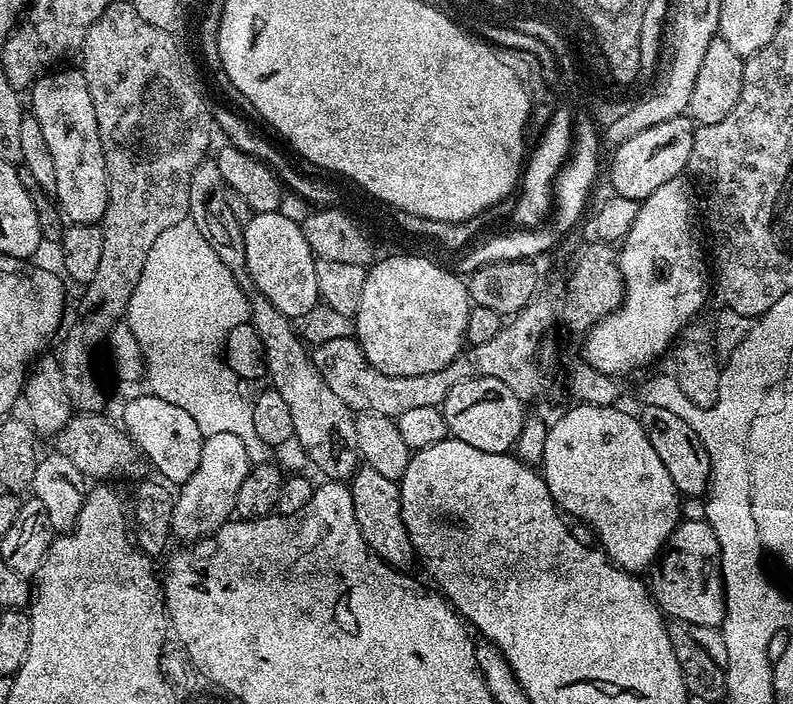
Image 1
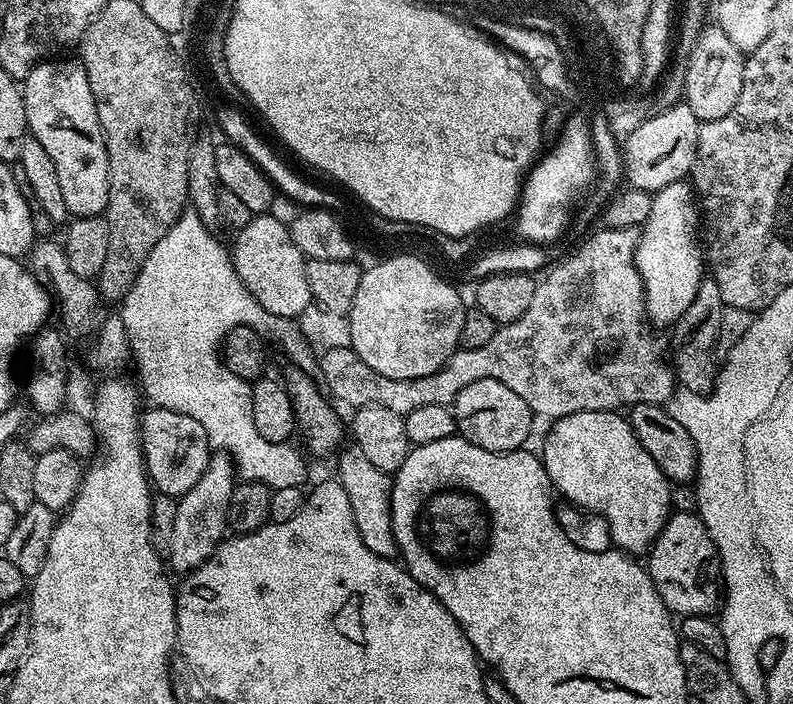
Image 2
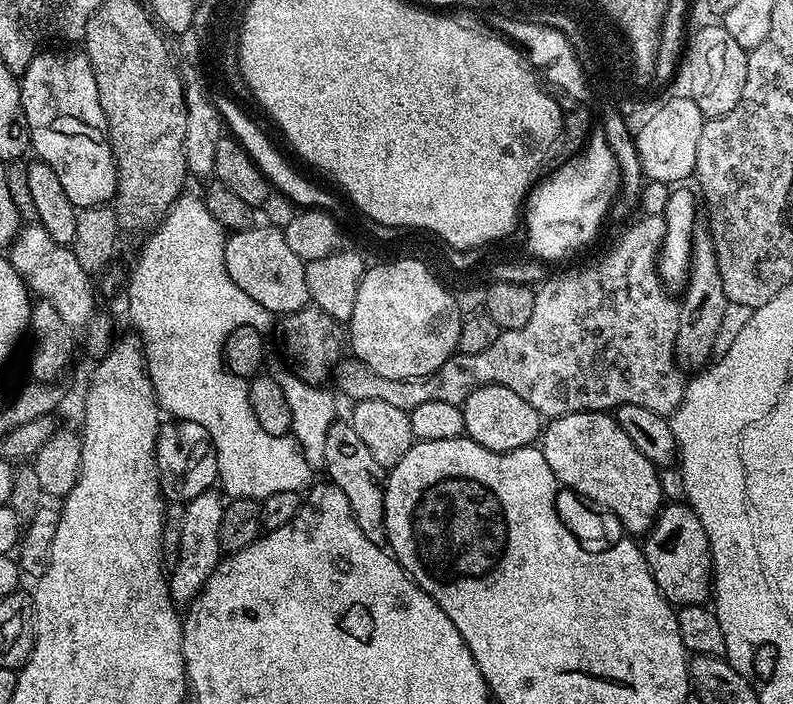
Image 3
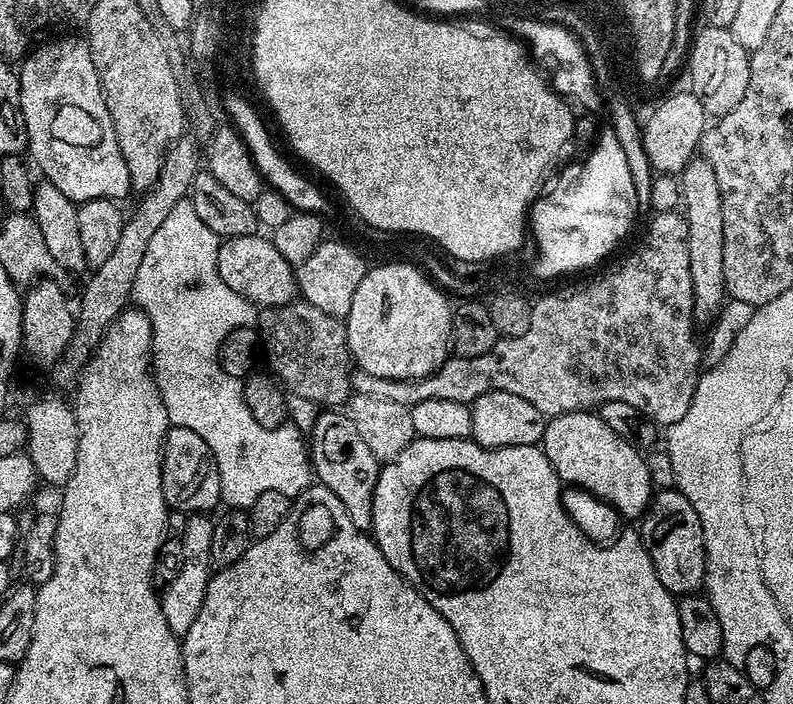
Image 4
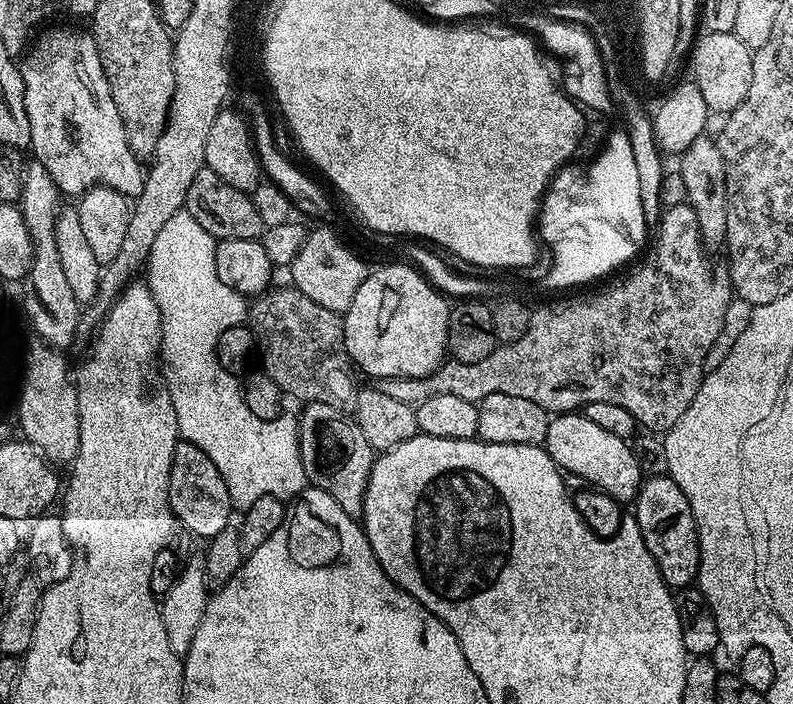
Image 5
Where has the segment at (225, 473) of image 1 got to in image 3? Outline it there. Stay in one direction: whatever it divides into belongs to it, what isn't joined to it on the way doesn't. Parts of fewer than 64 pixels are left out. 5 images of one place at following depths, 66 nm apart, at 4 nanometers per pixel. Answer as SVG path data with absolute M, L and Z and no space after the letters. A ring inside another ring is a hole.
M209 490L198 494L188 504L184 505L185 513L182 519L180 534L180 557L174 561L173 570L167 577L168 594L177 605L187 606L202 590L208 581L208 575L216 569L222 559L218 530L222 526L222 514L226 500L219 491ZM217 492L217 493L216 493Z

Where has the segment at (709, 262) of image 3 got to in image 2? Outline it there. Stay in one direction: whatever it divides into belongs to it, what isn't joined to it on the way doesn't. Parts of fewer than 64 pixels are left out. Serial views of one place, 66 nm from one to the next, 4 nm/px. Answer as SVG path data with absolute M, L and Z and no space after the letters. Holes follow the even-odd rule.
M704 278L686 312L671 325L670 363L679 387L691 392L707 394L716 385L718 371L716 342L720 339L720 328L724 325L725 307L722 290L718 290L718 282L711 278Z

